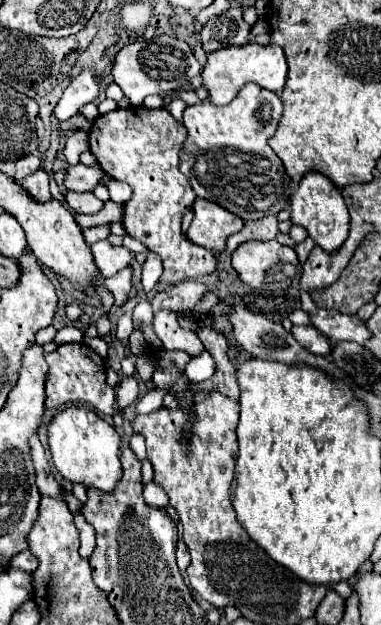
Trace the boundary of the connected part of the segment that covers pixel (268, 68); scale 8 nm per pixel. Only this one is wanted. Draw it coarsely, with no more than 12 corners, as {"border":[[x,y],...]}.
{"border":[[246,43],[208,53],[210,101],[228,105],[246,83],[280,93],[282,47]]}

